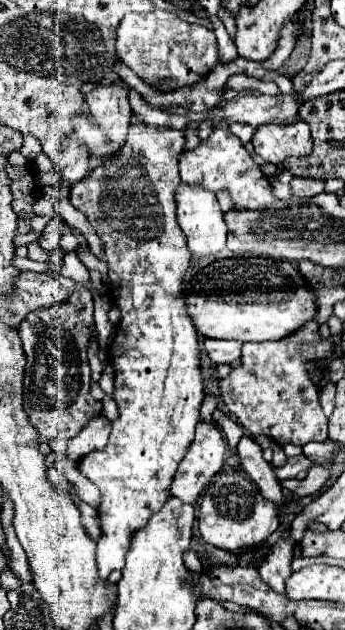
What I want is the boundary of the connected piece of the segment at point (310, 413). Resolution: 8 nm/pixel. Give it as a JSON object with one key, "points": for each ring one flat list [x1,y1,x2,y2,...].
{"points":[[306,322,304,330,298,330,296,334,288,334,288,338,282,338,280,342,244,343,242,346,242,364,236,366,226,378,220,380,220,396,226,404,226,408,238,418,238,422,244,426,244,430,250,432,250,436,268,436,280,446,294,444,304,446,308,442,324,442,328,440,328,420,322,412,322,406,318,402,318,388,308,376,306,360,298,352,300,342,318,342,322,340,318,334,318,324]]}

